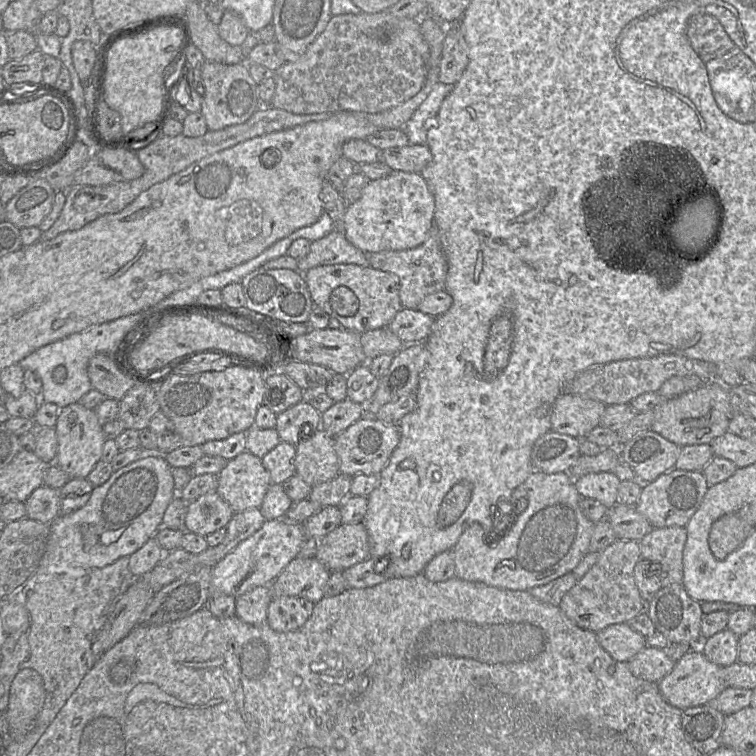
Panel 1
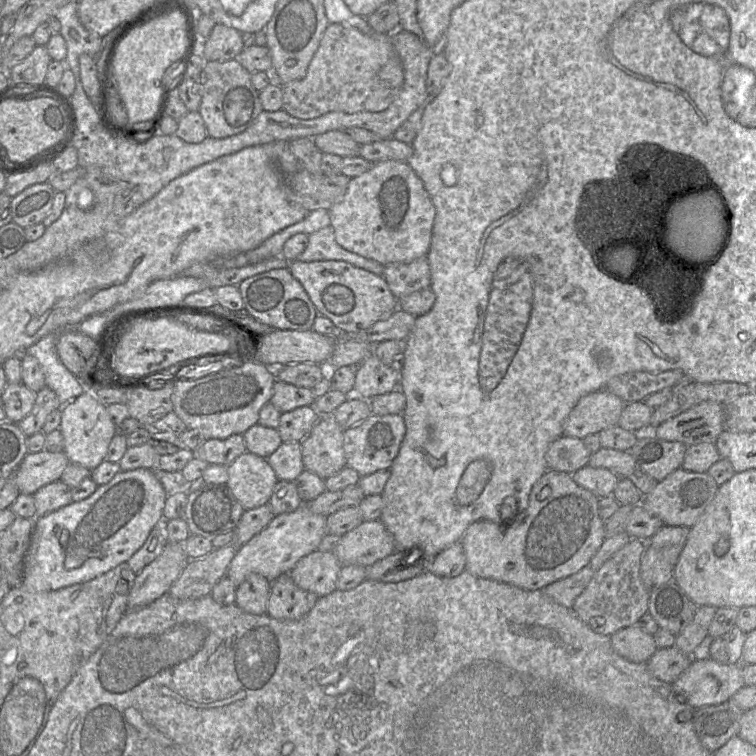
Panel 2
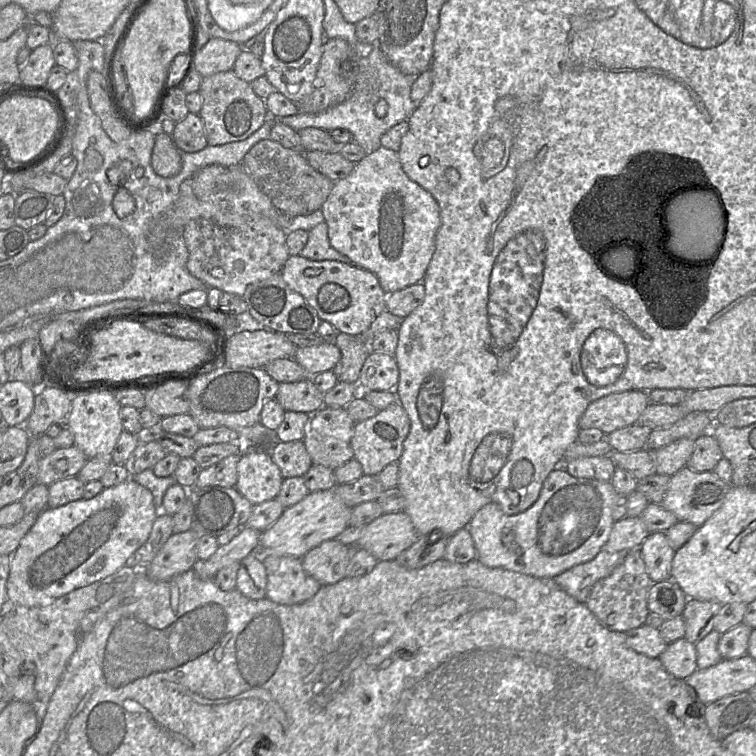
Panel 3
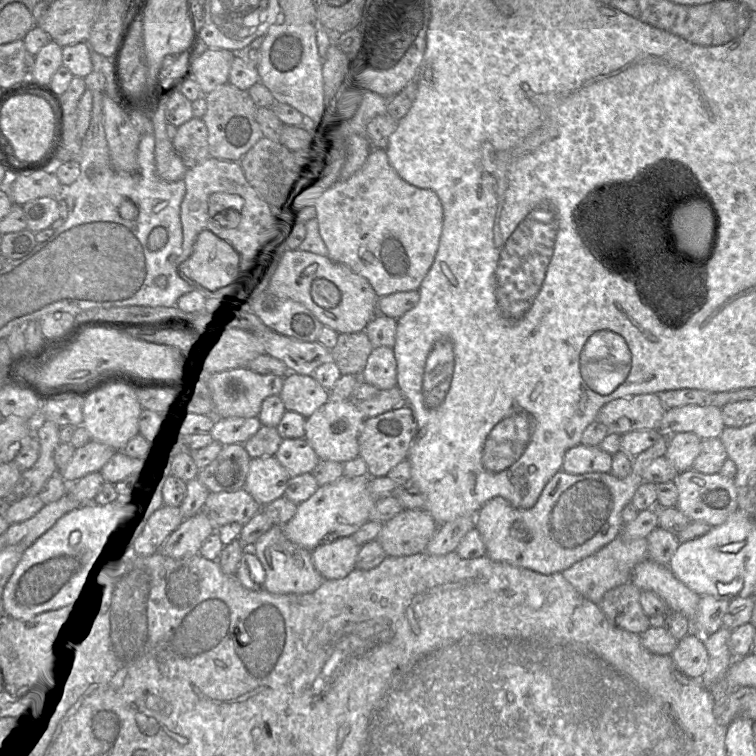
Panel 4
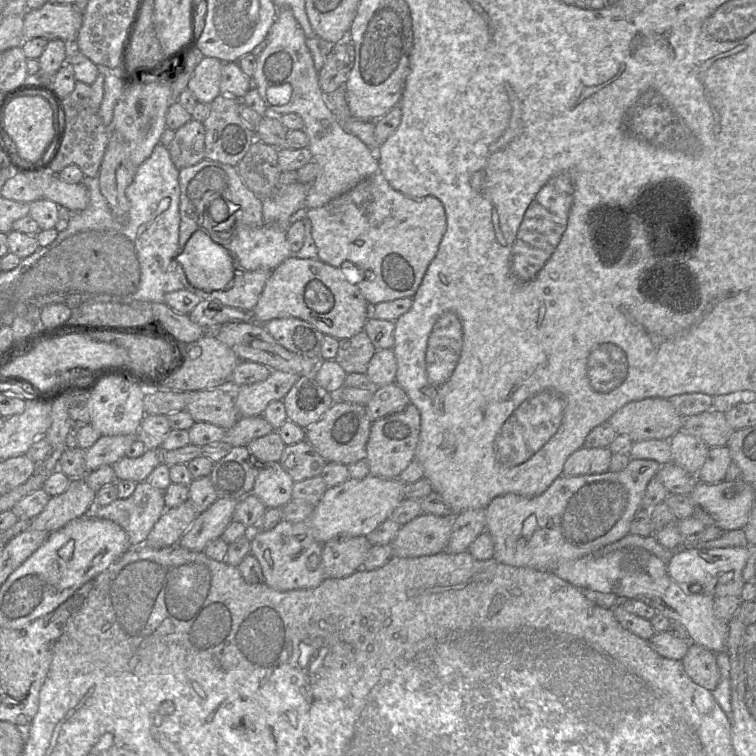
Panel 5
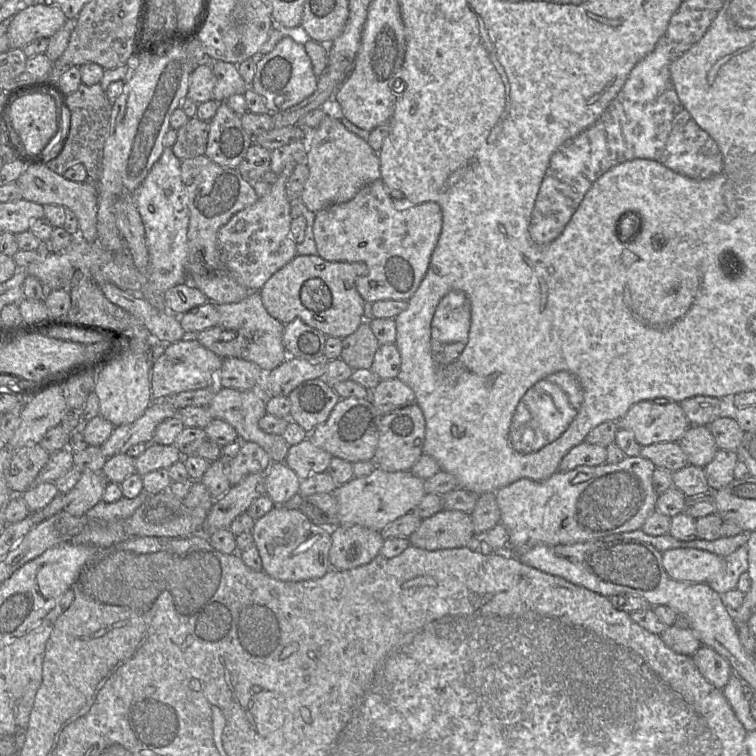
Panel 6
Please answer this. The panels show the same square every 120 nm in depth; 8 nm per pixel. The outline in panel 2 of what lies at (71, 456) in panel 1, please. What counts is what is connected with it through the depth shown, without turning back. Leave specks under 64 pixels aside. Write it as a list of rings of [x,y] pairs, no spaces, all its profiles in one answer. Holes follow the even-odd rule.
[[[89,390],[61,408],[59,426],[64,438],[64,450],[70,463],[79,464],[92,471],[105,459],[109,444],[116,435],[115,424],[110,419],[106,406],[98,402]]]

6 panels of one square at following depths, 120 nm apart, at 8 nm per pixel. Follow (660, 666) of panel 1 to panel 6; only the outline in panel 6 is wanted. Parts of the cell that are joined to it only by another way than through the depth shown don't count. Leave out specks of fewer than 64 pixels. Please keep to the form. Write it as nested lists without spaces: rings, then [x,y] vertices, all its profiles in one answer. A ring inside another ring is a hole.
[[[701,646],[692,658],[702,676],[718,689],[722,690],[733,674],[729,662],[711,647]]]

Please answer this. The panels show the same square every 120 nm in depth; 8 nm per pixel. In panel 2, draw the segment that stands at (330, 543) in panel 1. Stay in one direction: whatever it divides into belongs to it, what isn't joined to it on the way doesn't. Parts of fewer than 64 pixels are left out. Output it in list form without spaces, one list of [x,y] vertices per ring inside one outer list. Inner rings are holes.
[[[381,520],[363,521],[340,537],[332,550],[343,565],[368,567],[396,549],[393,535]]]

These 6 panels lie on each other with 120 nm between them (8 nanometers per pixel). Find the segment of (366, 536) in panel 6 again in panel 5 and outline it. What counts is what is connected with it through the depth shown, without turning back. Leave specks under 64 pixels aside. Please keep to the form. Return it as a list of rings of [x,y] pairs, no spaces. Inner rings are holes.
[[[366,536],[340,537],[324,543],[325,576],[343,578],[361,569],[372,546]]]

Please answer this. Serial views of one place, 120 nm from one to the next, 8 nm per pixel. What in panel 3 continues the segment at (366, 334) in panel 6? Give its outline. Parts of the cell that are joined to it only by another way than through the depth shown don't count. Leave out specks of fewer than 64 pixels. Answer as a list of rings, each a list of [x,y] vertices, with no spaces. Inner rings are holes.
[[[338,333],[335,345],[341,352],[341,357],[333,372],[338,382],[358,384],[360,372],[371,350],[368,340],[345,333]]]

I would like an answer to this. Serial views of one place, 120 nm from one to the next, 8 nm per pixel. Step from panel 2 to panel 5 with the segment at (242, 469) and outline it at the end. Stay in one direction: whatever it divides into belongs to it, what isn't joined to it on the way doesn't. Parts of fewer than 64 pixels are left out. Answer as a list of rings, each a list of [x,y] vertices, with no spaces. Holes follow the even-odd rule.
[[[279,462],[260,464],[252,493],[266,508],[283,507],[292,499],[293,484]]]

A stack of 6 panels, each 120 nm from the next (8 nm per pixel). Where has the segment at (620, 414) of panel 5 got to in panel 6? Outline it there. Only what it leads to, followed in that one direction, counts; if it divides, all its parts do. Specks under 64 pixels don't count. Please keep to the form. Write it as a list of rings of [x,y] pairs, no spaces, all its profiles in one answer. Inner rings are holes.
[[[650,400],[634,404],[617,423],[632,431],[641,446],[678,442],[690,426],[679,403]]]

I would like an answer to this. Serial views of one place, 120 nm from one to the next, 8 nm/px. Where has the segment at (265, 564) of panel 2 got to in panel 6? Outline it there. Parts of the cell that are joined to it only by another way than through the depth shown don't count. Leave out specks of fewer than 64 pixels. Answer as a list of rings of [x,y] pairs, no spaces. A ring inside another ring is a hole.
[[[376,466],[368,476],[354,476],[334,490],[338,525],[359,525],[380,532],[389,523],[414,510],[425,494],[424,480],[411,471],[389,472]]]

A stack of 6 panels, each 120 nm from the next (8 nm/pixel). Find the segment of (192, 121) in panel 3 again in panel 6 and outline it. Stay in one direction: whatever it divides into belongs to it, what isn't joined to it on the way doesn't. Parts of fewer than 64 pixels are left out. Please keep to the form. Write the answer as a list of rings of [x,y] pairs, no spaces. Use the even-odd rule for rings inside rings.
[[[195,116],[177,130],[177,139],[171,148],[181,161],[194,158],[205,154],[208,137],[209,122]]]

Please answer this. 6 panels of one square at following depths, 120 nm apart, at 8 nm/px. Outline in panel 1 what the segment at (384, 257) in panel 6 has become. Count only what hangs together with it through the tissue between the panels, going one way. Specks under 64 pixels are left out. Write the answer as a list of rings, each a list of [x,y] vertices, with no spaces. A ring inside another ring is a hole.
[[[393,170],[386,177],[369,180],[361,197],[347,204],[343,233],[364,253],[401,251],[421,245],[434,223],[434,197],[420,173]]]

